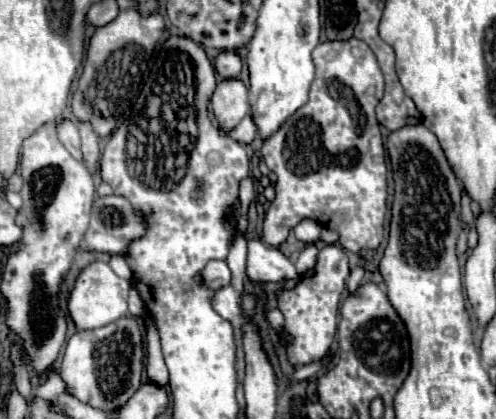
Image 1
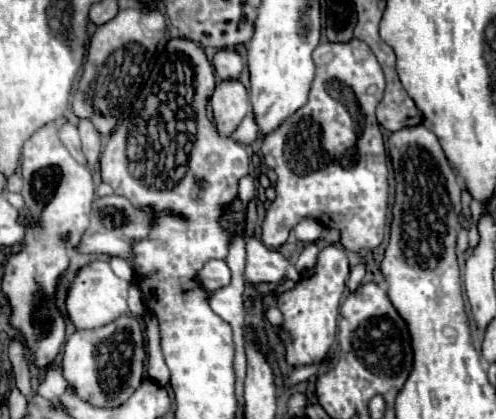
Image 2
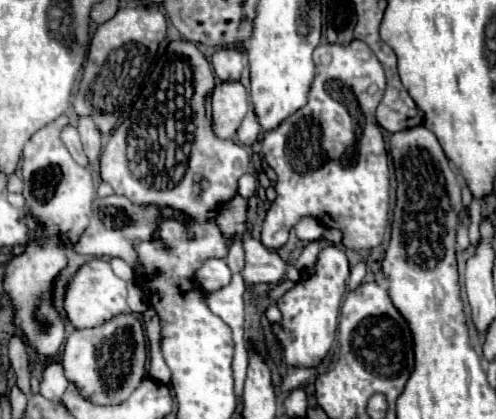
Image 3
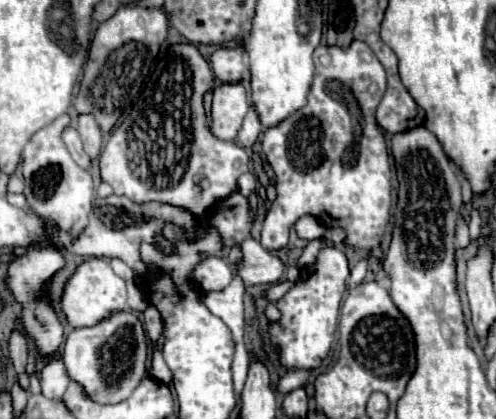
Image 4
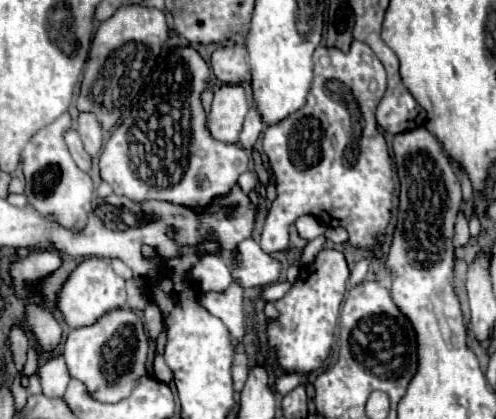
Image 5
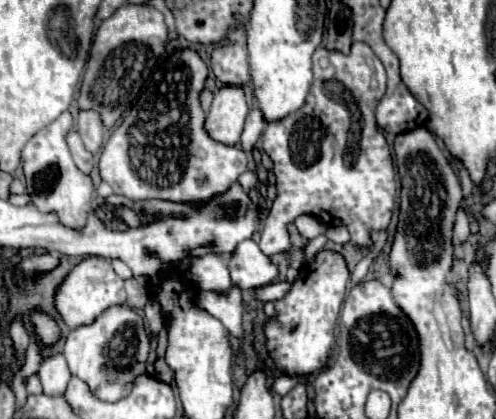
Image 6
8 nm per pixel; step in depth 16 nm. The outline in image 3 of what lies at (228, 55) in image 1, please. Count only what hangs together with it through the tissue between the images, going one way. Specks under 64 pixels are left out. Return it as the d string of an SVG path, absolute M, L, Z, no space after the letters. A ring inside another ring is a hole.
M240 46L236 48L218 48L212 56L212 68L218 80L238 82L242 70L246 68L246 54Z

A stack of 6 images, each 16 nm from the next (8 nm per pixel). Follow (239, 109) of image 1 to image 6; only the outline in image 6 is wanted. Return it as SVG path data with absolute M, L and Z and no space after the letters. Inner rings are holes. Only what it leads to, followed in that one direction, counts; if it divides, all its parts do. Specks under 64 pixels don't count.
M224 86L214 94L214 102L204 122L204 130L212 140L228 146L238 146L244 118L248 114L248 104L244 90L236 86Z

